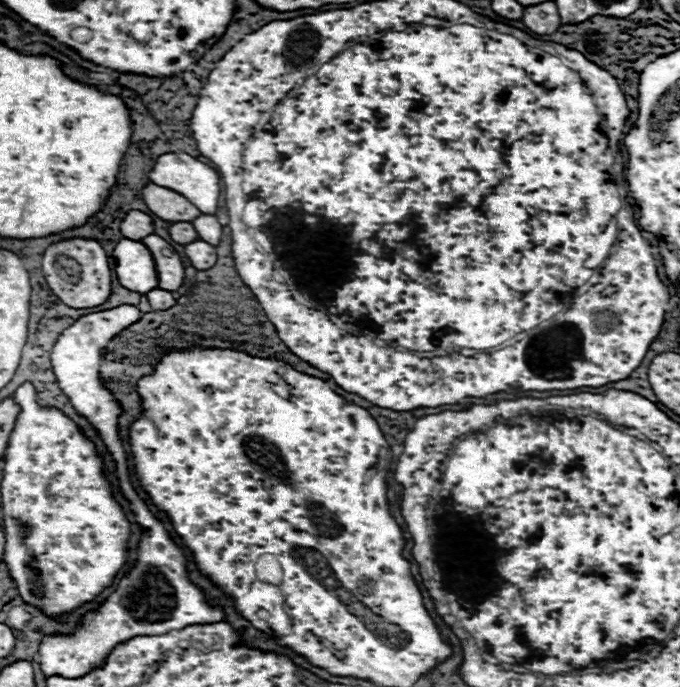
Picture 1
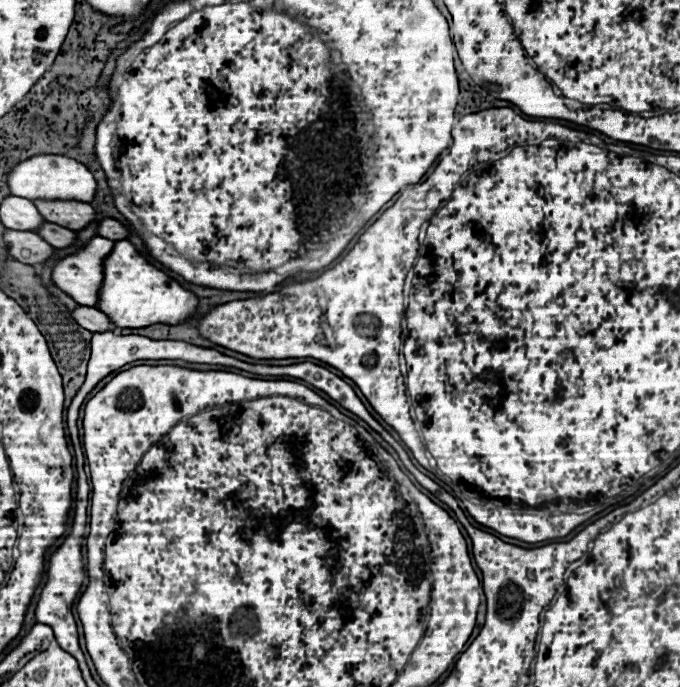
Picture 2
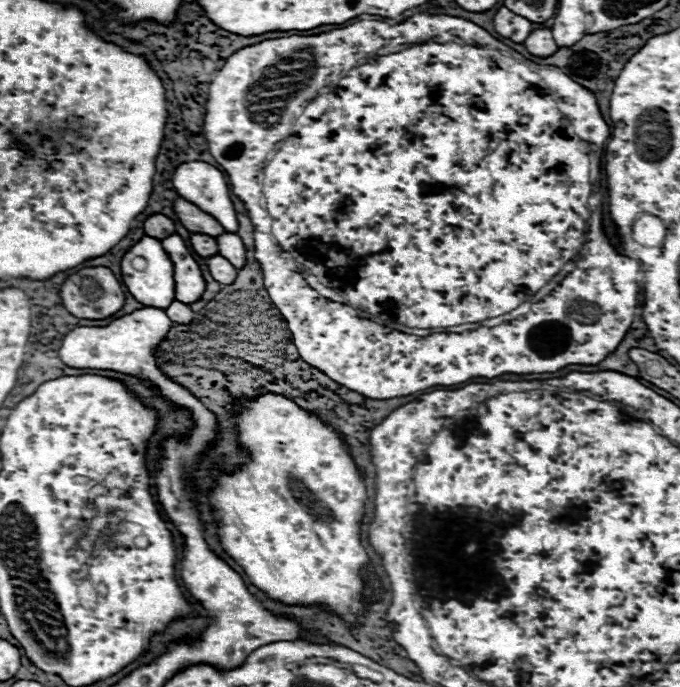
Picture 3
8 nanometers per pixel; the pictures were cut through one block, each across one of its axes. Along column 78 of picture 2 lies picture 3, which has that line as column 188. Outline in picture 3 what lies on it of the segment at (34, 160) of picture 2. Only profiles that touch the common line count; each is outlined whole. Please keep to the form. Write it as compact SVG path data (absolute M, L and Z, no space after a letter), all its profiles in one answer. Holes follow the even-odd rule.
M184 162L176 168L174 176L172 176L172 182L174 182L174 188L176 192L196 204L200 210L204 210L206 214L214 216L226 232L238 232L238 218L236 218L236 210L234 210L234 204L230 200L230 188L228 188L228 182L226 182L226 176L212 164L206 164L206 162Z

